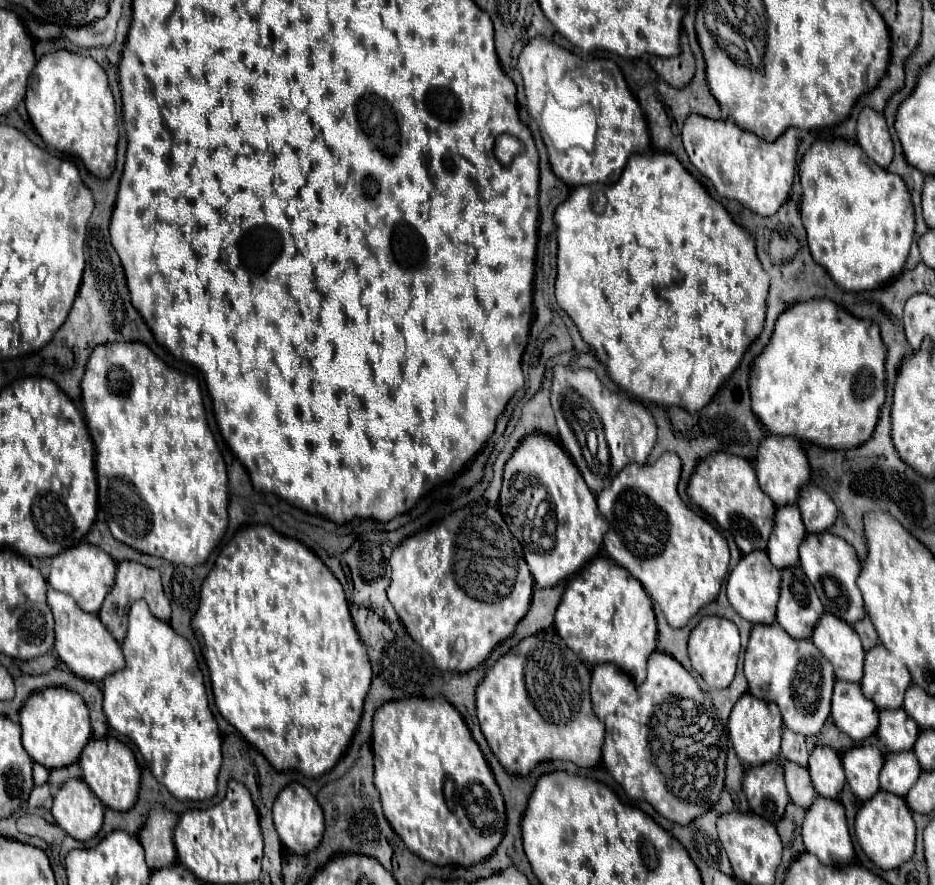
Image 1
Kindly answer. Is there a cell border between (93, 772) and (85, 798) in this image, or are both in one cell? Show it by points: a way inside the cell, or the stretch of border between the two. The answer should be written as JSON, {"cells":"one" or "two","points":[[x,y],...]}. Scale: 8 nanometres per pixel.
{"cells":"two","points":[[82,780],[93,790],[93,793],[97,795],[97,797],[101,800],[101,803],[103,803],[103,805],[105,805],[106,808]]}

